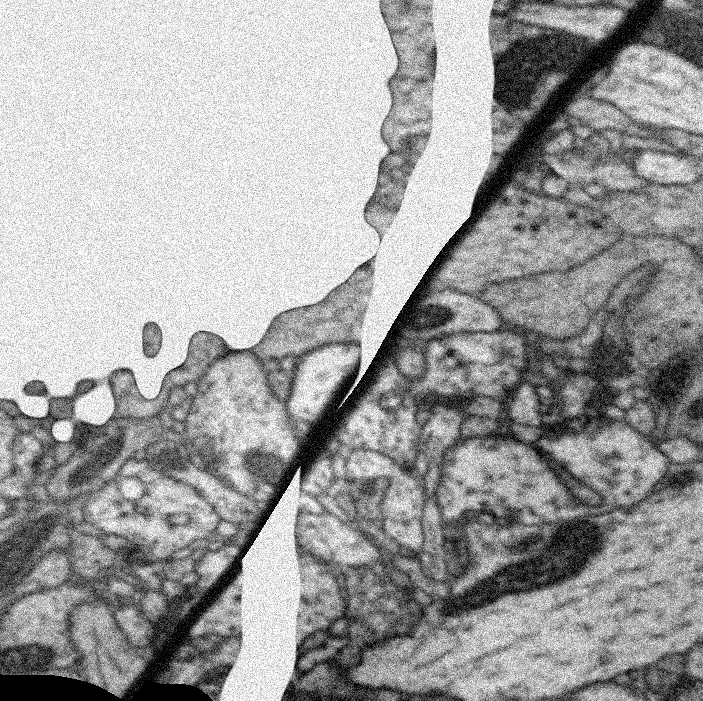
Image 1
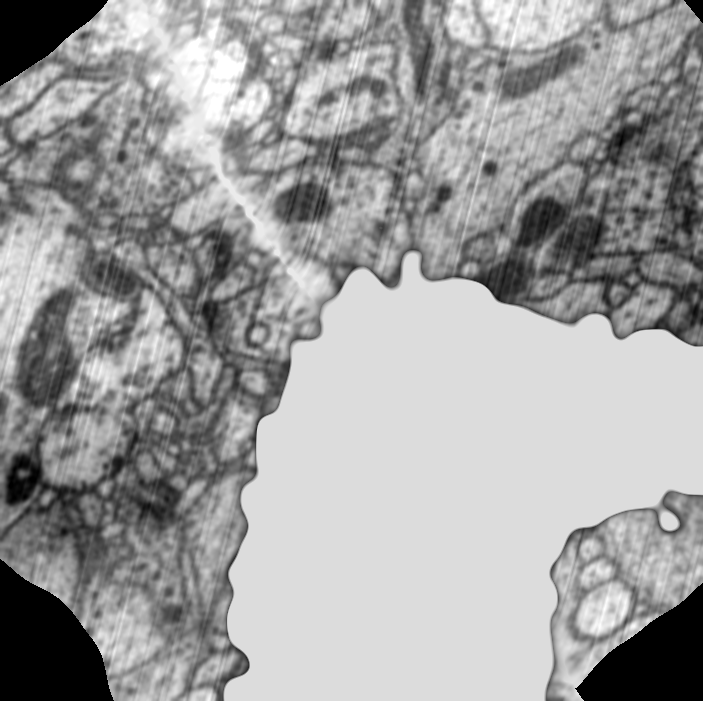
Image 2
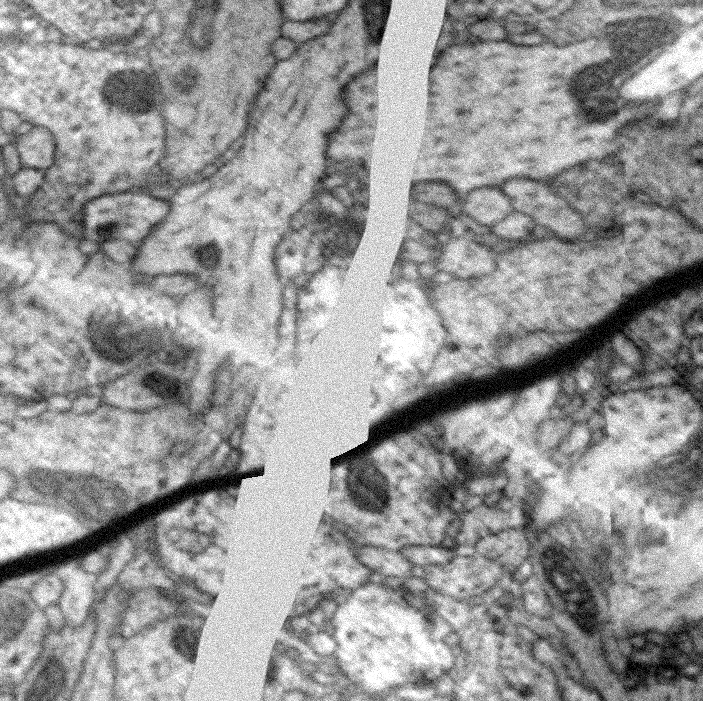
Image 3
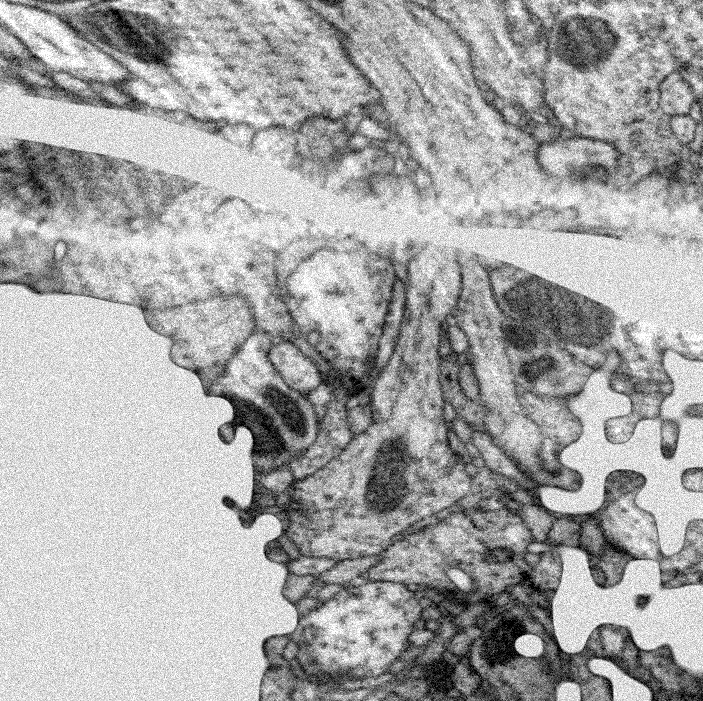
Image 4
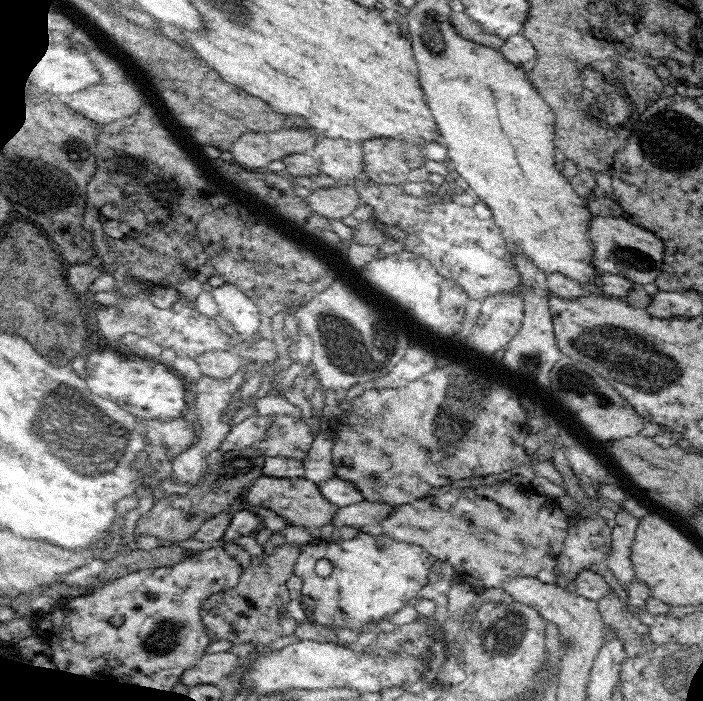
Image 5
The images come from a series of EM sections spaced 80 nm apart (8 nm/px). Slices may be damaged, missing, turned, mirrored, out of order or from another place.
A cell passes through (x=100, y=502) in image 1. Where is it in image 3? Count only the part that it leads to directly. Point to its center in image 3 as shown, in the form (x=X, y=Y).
(x=314, y=561)

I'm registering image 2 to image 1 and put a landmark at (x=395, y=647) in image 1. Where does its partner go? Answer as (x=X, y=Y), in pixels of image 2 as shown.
(x=105, y=165)

